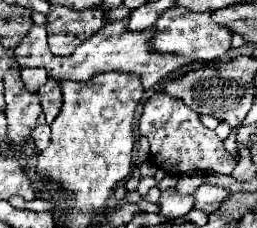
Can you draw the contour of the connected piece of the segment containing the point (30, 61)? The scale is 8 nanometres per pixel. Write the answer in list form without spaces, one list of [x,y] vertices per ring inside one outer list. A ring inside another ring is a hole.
[[[126,20],[110,22],[110,24],[104,24],[104,28],[98,34],[94,34],[92,38],[82,42],[72,56],[64,58],[64,56],[56,56],[48,50],[48,34],[46,34],[44,26],[34,26],[26,34],[22,44],[16,48],[16,56],[24,56],[22,58],[24,68],[34,68],[34,66],[44,68],[48,72],[48,76],[56,82],[64,82],[64,80],[86,82],[94,74],[118,70],[118,72],[126,72],[126,74],[136,74],[142,80],[144,90],[150,90],[154,84],[160,82],[160,78],[166,78],[176,68],[192,62],[192,58],[184,58],[184,56],[160,56],[160,54],[150,52],[148,38],[152,38],[152,32],[154,32],[152,28],[142,30],[142,32],[130,32],[126,28]]]

